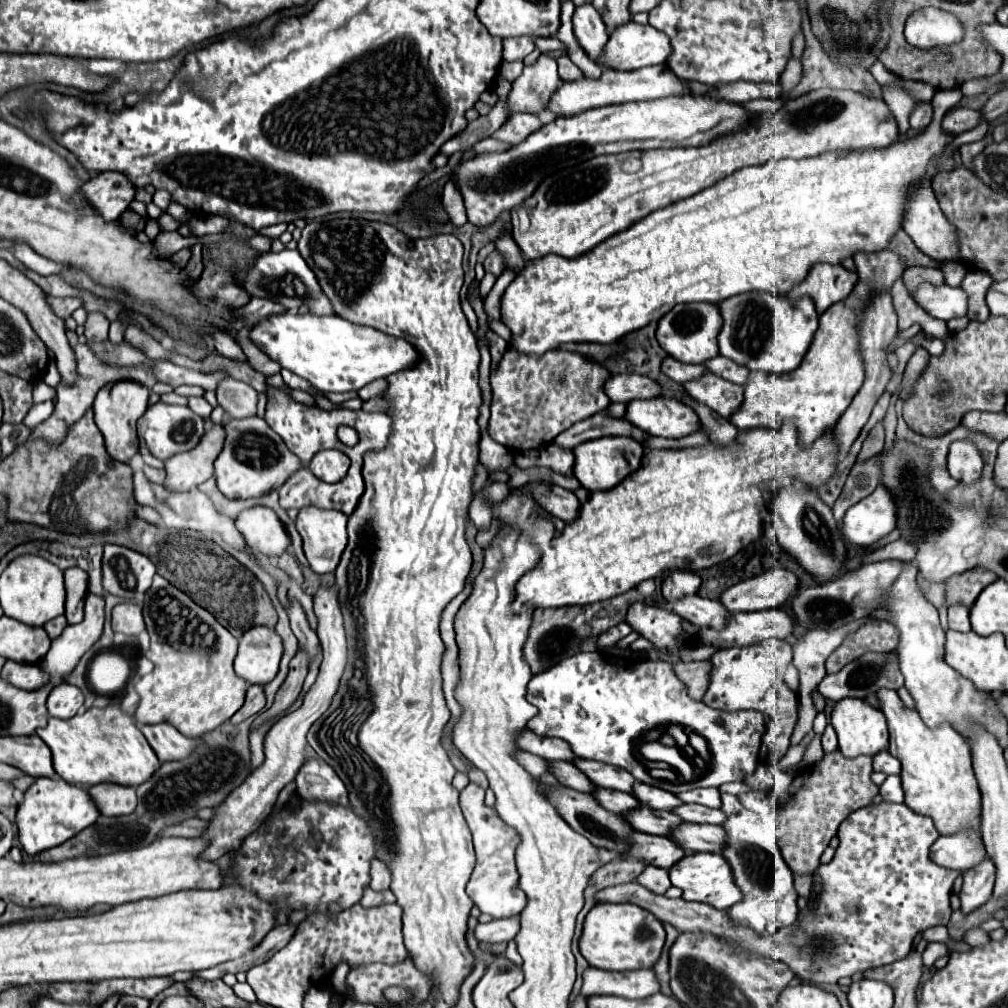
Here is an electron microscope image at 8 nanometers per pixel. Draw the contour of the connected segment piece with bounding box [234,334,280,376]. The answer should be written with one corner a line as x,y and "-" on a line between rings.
238,334
238,336
234,336
234,340
236,340
238,346
242,348
242,352
246,354
248,362
250,362
258,372
262,372
262,374
266,374
266,376
272,376
272,374
278,374
278,372
280,372
278,362
272,362
270,358
266,358
266,354
262,354
246,336

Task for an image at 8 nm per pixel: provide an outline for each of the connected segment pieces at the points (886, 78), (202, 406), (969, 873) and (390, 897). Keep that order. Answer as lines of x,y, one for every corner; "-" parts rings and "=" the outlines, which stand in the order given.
874,62
874,64
870,66
870,72
872,72
872,76
876,78
876,82
882,84
882,86
886,86
886,84
898,80
898,78
894,78
894,74
890,74
890,72
880,64
880,62
=
188,398
188,408
194,410
202,418
208,418
212,412
212,406
204,398
=
986,856
974,868
966,870
964,886
960,892
960,902
962,902
960,910
964,910
968,914
968,912
976,910
978,906
982,906
992,896
994,880
996,880
996,866
990,860
990,856
=
366,888
366,894
362,896
362,906
364,908
376,908
376,906
380,906
380,904
388,904
388,902
396,902
396,898
394,898
394,894
390,892
390,890
386,890
386,894
378,894
378,892
374,892
372,888

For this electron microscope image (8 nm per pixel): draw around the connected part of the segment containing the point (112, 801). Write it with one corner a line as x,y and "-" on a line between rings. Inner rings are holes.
96,784
90,786
98,810
102,816
122,816
132,814
136,808
136,788
120,786
120,784

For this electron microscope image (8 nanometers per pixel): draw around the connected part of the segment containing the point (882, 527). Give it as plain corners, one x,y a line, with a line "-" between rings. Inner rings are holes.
880,486
848,508
842,522
842,536
848,544
866,548
894,530
894,502

